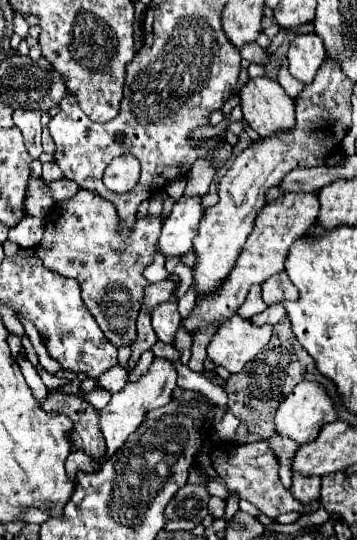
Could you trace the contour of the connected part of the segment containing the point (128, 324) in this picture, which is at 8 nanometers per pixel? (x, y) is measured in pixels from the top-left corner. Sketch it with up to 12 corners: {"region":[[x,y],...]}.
{"region":[[77,192],[33,252],[81,284],[115,348],[135,342],[161,218],[115,228],[115,206]]}

